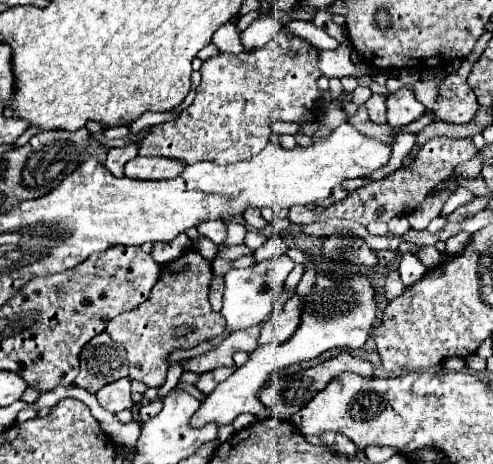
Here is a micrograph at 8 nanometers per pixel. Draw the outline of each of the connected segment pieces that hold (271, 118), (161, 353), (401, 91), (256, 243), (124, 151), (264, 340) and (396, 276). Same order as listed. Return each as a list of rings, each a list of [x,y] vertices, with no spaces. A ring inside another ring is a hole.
[[[280,28],[270,42],[258,50],[246,50],[240,54],[218,54],[208,58],[202,68],[202,82],[196,92],[192,106],[178,114],[178,118],[150,126],[144,136],[136,142],[140,144],[140,156],[166,156],[180,158],[188,164],[200,160],[214,160],[218,164],[238,162],[258,154],[272,134],[270,124],[276,121],[306,122],[316,118],[316,98],[318,86],[316,80],[322,76],[318,70],[318,48],[310,42],[286,32]]]
[[[190,250],[180,258],[160,266],[160,278],[154,284],[148,300],[138,308],[112,318],[106,332],[114,342],[122,344],[128,352],[130,378],[144,382],[146,386],[162,386],[166,380],[166,354],[174,348],[194,348],[202,342],[218,338],[226,320],[220,312],[214,312],[208,300],[212,284],[212,262],[200,252]],[[186,326],[190,332],[186,336],[174,336],[174,330]]]
[[[418,70],[400,72],[402,88],[398,88],[386,100],[386,120],[390,126],[406,126],[426,114],[426,108],[416,100],[414,88],[412,88],[418,80],[420,80]]]
[[[250,230],[250,232],[246,232],[244,246],[248,246],[248,248],[254,252],[256,248],[264,246],[264,244],[266,244],[266,240],[268,240],[268,238],[266,238],[262,232],[258,232],[258,230]]]
[[[130,144],[130,146],[124,146],[124,148],[112,148],[108,152],[108,156],[106,156],[106,168],[116,178],[122,178],[124,176],[124,164],[128,160],[132,160],[136,154],[138,154],[138,146],[136,144]]]
[[[294,294],[282,308],[280,314],[270,314],[268,320],[262,324],[262,332],[258,342],[260,344],[282,344],[288,340],[300,324],[302,314],[302,298]]]
[[[392,270],[388,276],[386,276],[386,298],[392,300],[396,298],[396,294],[400,294],[404,290],[404,284],[402,284],[402,278],[400,278],[400,272],[398,270]]]

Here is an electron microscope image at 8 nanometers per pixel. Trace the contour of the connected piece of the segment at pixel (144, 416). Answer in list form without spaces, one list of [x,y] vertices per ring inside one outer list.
[[[154,398],[154,400],[148,402],[148,404],[140,404],[140,408],[138,408],[138,416],[140,416],[142,422],[146,422],[146,420],[154,418],[160,410],[162,410],[162,398]]]

